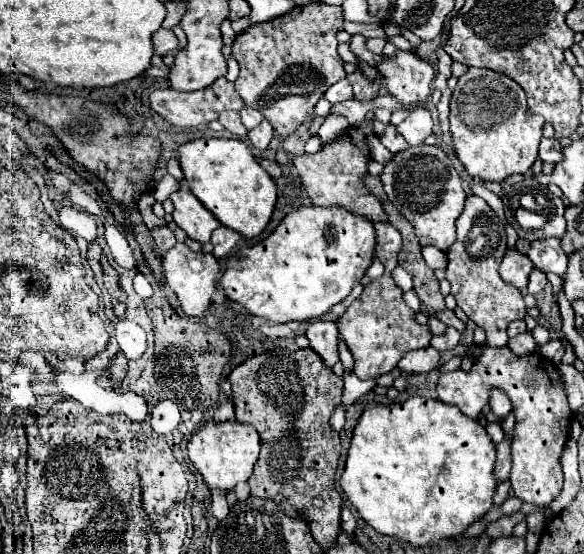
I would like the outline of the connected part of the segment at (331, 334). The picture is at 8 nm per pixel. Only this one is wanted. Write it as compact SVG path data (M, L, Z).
M312 321L306 327L310 347L322 357L326 367L334 367L338 361L338 329L334 321Z

